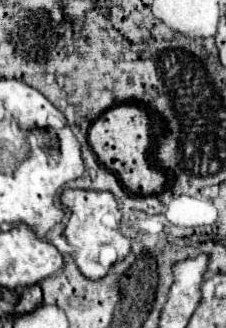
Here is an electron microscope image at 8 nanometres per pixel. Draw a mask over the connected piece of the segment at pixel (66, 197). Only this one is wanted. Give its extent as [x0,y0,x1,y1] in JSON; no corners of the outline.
[62,189,130,279]

